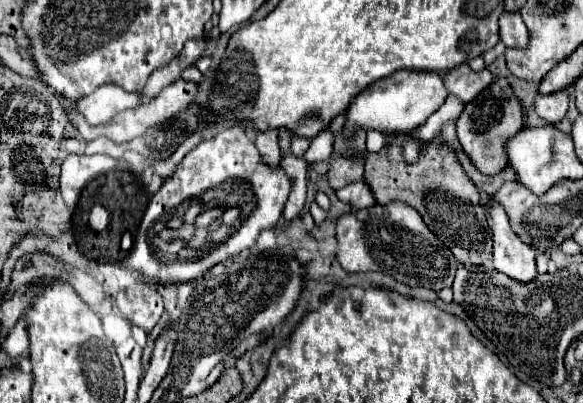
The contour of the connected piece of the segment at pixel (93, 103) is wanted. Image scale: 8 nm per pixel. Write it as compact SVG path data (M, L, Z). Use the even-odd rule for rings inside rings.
M106 83L102 87L98 87L92 95L80 99L76 103L76 109L90 125L102 125L116 113L136 107L136 105L138 105L138 95L126 93L118 85Z

